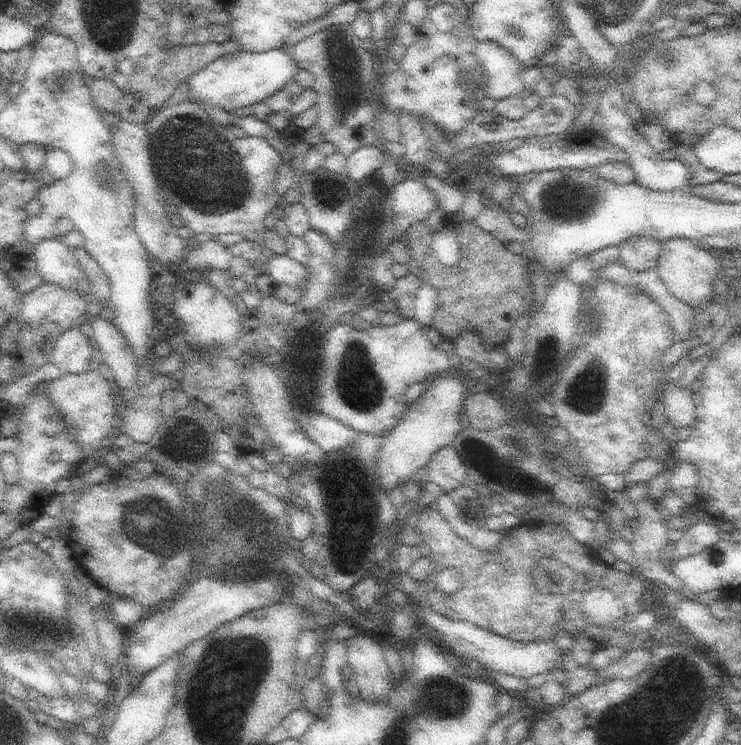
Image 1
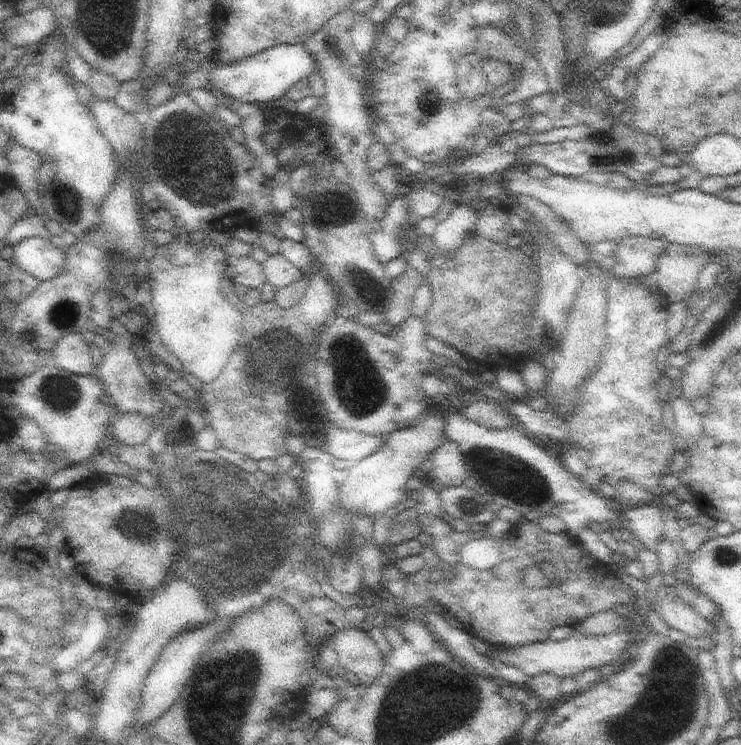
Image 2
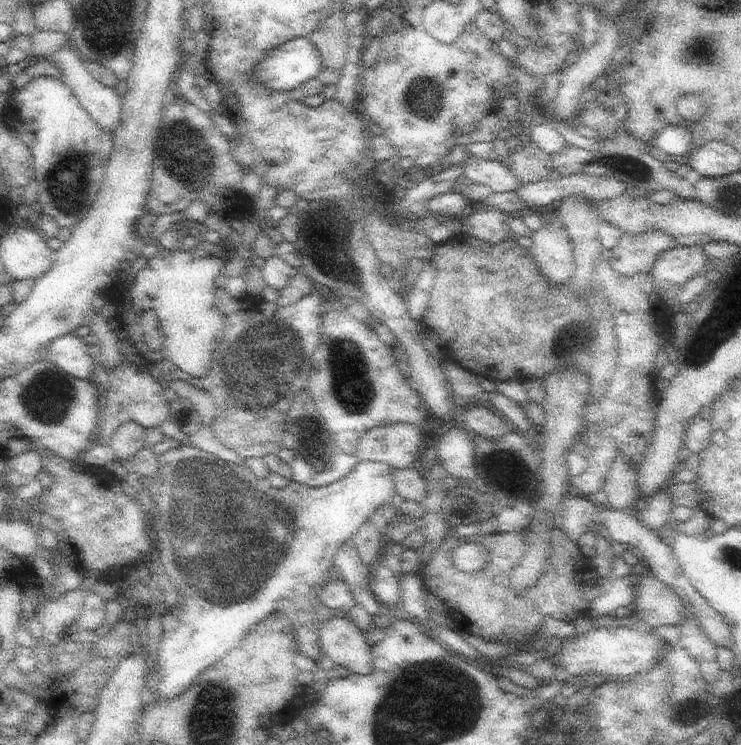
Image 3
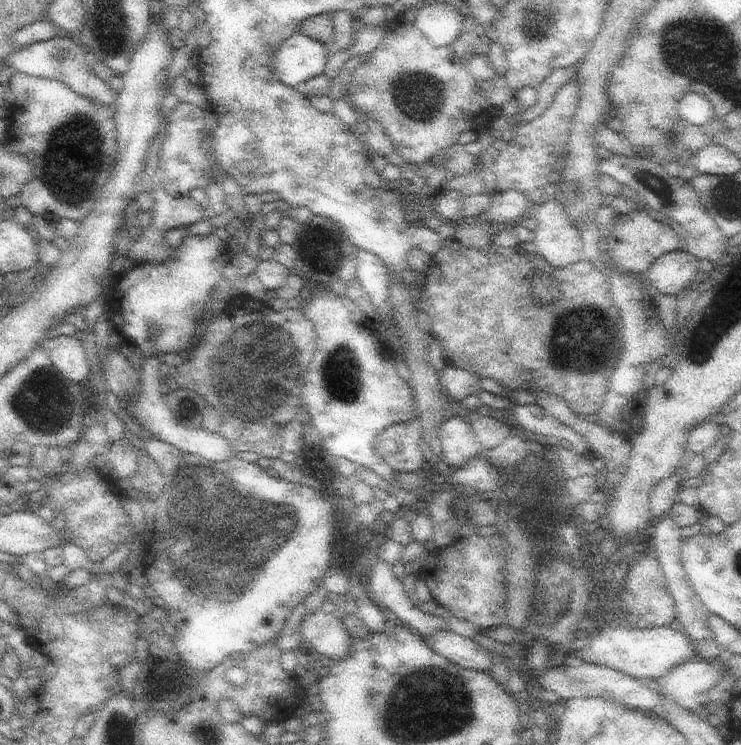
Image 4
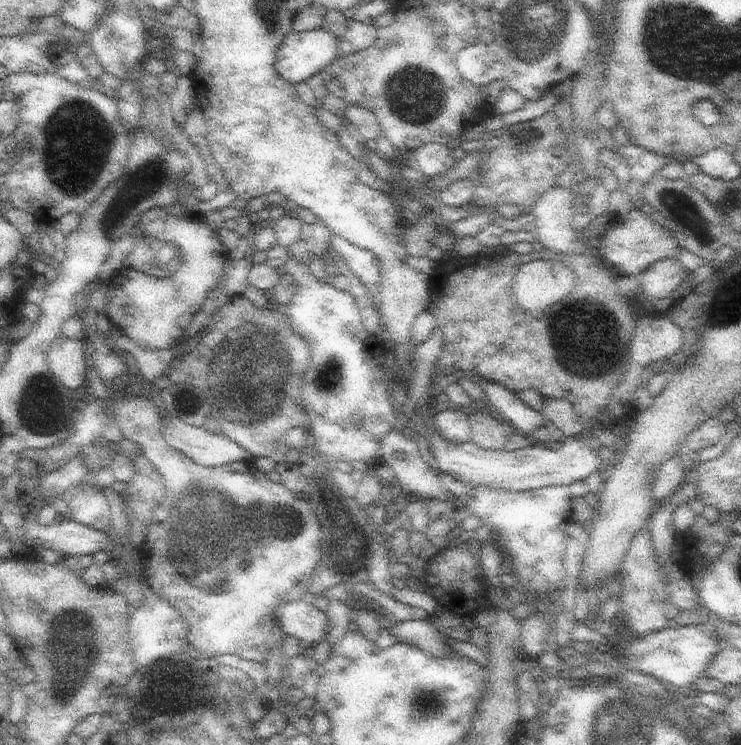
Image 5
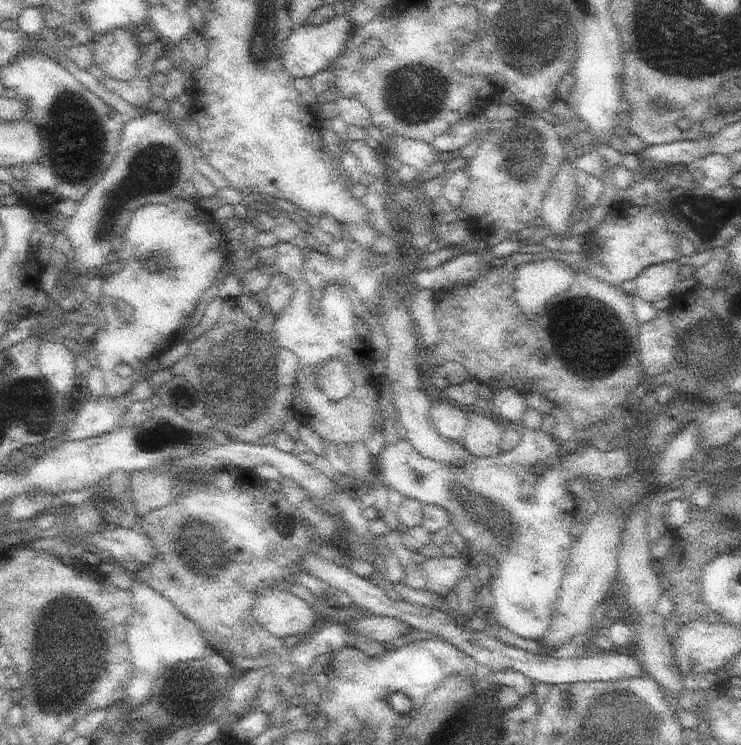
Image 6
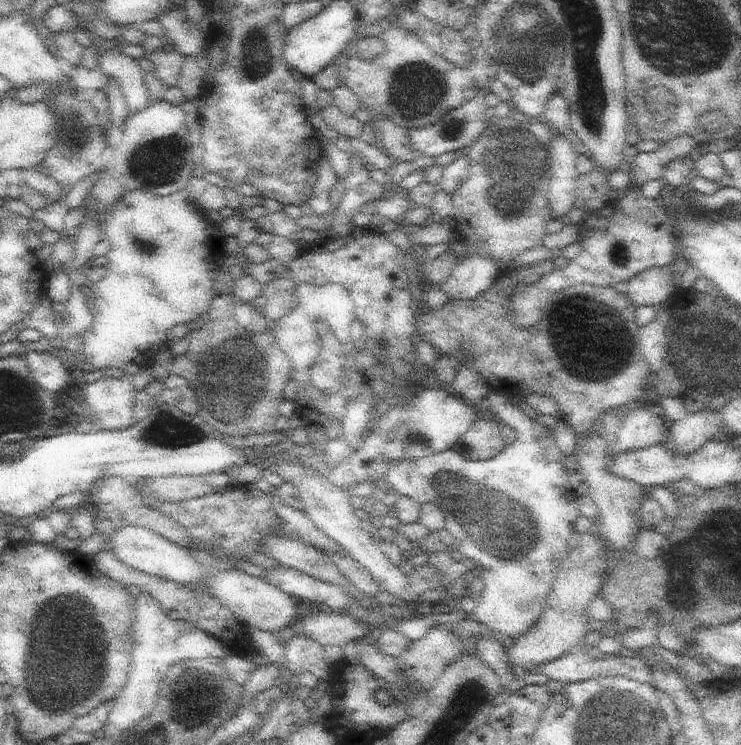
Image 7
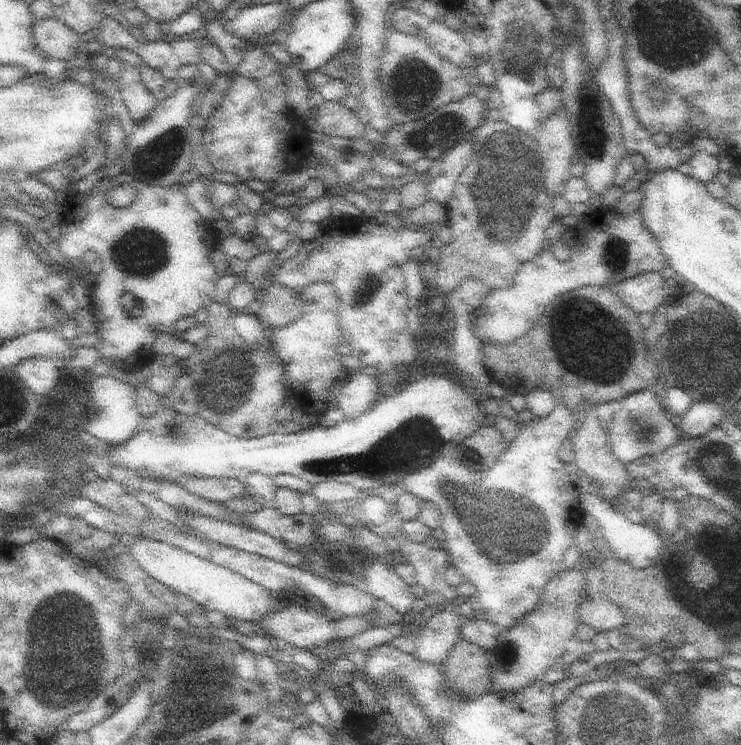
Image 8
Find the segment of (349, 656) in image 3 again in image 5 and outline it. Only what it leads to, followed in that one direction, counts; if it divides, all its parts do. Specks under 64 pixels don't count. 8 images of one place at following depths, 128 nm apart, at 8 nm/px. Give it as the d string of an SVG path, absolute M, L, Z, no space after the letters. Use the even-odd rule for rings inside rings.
M305 600L284 602L276 608L276 618L285 634L300 640L308 650L328 638L328 616Z

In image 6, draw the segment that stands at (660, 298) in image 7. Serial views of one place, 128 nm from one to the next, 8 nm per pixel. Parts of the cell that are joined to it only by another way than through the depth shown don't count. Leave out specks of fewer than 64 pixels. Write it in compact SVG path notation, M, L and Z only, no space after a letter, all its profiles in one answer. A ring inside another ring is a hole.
M680 260L656 264L645 268L635 278L636 292L642 300L654 304L678 293L684 284L680 280Z

